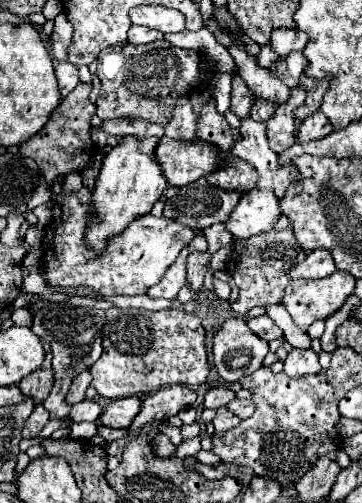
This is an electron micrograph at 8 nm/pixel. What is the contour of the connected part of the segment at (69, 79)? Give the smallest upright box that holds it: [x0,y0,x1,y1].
[55,62,79,98]

